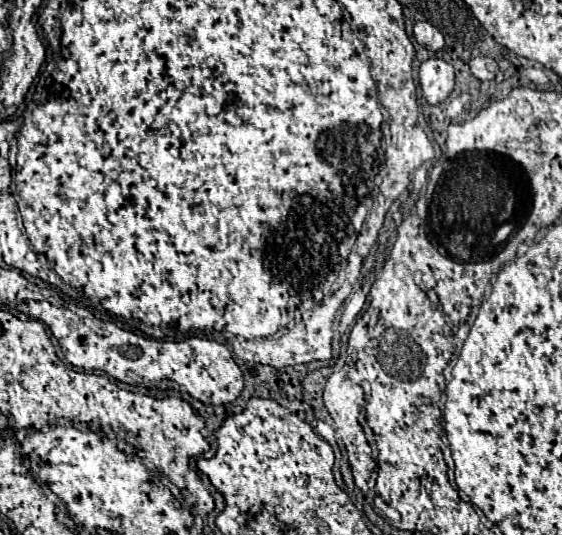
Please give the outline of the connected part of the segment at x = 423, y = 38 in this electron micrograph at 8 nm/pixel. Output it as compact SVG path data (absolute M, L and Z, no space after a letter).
M427 21L415 23L413 35L415 35L415 41L417 41L421 47L429 49L429 51L439 51L439 49L443 49L443 45L445 45L443 35L439 33L439 29L433 27L433 25L427 23Z

